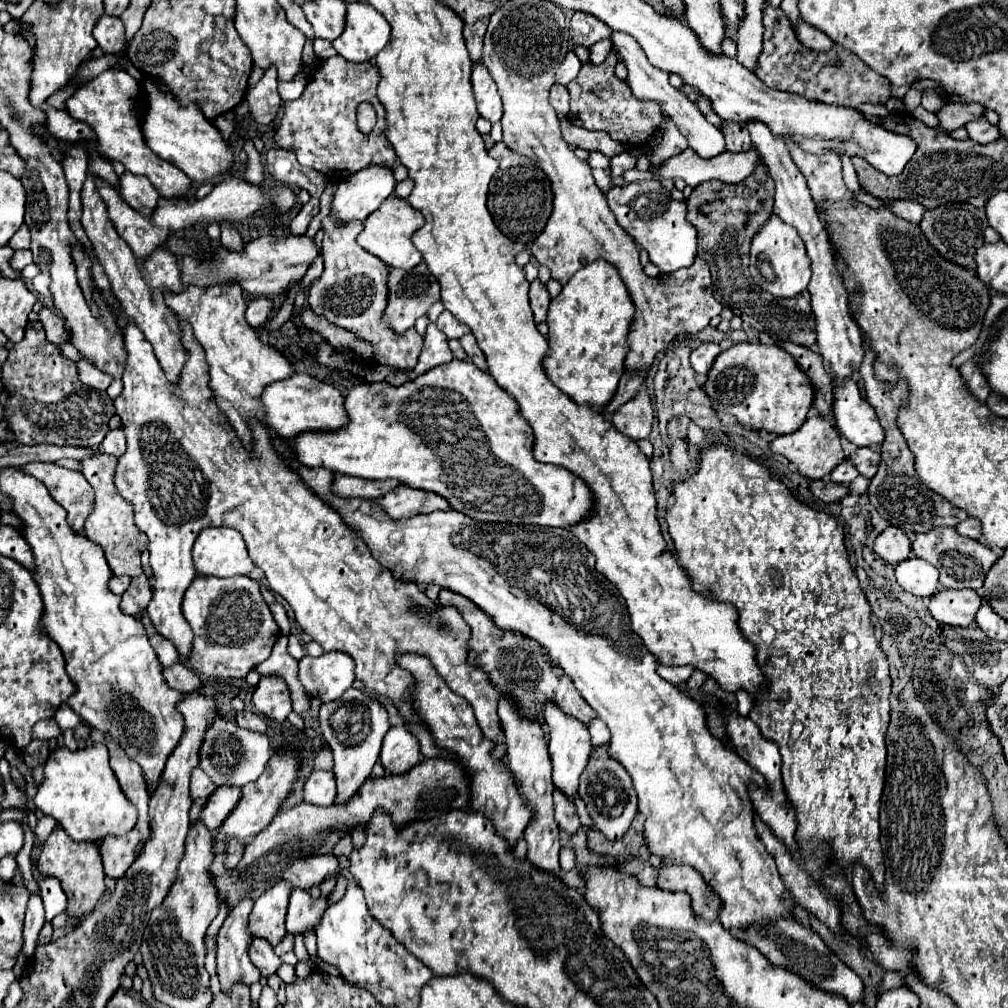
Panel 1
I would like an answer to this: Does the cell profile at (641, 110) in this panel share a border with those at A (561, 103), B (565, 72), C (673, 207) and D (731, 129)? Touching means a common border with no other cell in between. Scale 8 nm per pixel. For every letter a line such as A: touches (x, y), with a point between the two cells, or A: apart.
A: touches (569, 101)
B: touches (577, 75)
C: apart
D: apart

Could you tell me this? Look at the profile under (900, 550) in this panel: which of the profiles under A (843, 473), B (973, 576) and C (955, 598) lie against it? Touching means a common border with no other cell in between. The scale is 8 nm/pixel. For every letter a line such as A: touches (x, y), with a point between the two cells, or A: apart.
A: apart
B: touches (909, 545)
C: apart

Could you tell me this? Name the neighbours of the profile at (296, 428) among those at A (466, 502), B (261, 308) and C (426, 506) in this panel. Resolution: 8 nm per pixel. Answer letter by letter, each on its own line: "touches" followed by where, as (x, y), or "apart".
A: touches (321, 429)
B: apart
C: apart

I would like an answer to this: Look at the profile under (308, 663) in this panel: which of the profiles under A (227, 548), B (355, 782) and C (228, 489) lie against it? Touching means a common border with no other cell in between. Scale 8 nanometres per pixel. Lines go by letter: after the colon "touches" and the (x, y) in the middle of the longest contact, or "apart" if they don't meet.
A: apart
B: touches (337, 697)
C: touches (349, 656)

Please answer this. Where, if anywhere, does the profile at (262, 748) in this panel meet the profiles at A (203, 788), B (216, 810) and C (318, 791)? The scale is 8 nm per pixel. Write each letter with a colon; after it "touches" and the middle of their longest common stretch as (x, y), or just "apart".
A: touches (207, 775)
B: touches (229, 786)
C: apart

